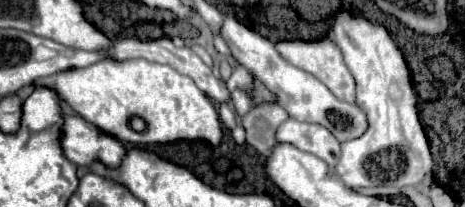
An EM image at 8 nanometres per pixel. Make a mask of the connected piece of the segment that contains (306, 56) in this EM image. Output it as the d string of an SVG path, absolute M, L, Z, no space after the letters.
M329 39L279 41L277 51L295 67L315 75L341 101L355 101L355 79L345 67L339 47Z

